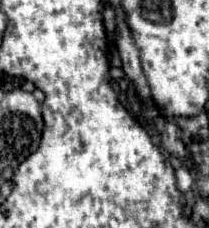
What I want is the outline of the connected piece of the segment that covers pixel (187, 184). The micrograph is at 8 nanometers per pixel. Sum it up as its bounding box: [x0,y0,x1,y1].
[175,167,193,193]

